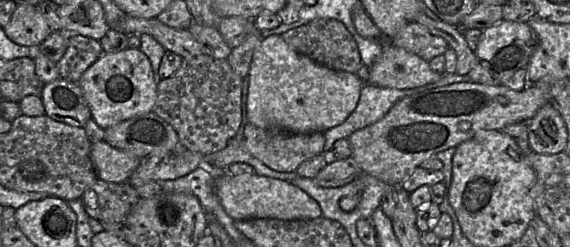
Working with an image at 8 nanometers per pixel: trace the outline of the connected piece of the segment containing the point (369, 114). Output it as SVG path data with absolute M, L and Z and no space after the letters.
M444 73L438 81L413 89L384 88L365 83L355 110L342 124L324 132L325 152L330 150L337 140L349 138L355 131L382 119L397 102L406 97L428 89L470 81L469 75Z

